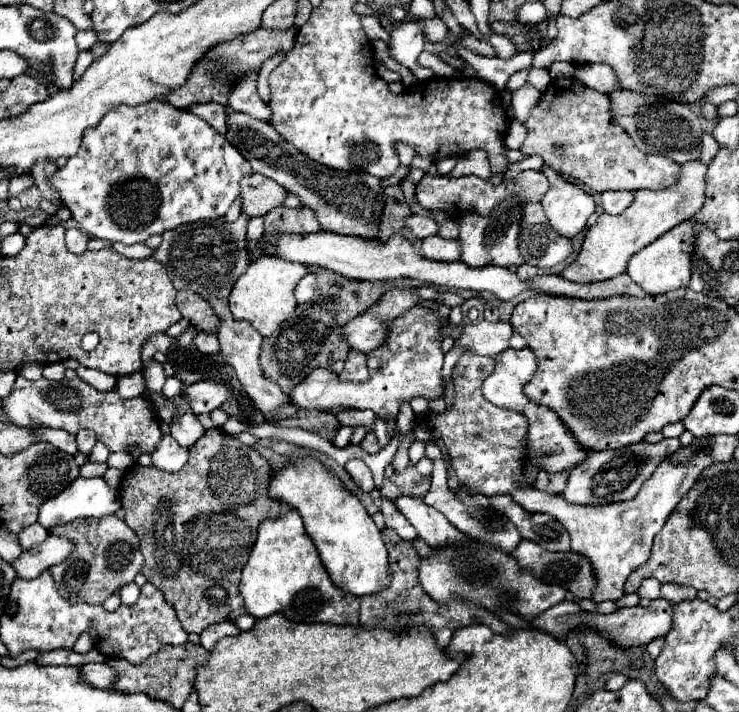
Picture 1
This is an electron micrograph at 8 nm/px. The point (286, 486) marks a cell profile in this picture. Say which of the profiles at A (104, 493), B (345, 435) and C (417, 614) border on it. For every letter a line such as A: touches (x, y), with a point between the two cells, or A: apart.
A: apart
B: apart
C: touches (389, 581)

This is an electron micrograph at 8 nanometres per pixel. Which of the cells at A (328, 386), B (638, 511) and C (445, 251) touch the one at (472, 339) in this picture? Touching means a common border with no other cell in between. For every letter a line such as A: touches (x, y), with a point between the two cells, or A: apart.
A: touches (441, 373)
B: touches (472, 351)
C: apart

